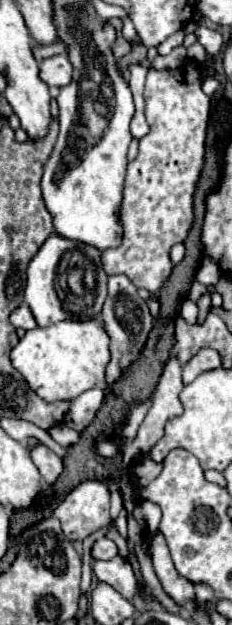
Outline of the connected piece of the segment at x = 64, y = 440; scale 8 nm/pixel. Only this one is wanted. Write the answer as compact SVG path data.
M56 424L56 426L48 428L46 432L50 434L50 438L52 438L54 442L58 442L58 444L60 444L60 446L64 446L64 448L68 448L68 446L76 444L76 442L78 442L78 438L80 438L80 434L78 434L76 430L72 430L72 428L64 426L64 424Z

